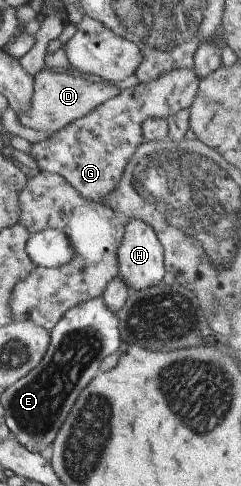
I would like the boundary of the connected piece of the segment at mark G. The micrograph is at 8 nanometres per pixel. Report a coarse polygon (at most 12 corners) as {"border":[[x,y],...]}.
{"border":[[193,68],[138,82],[29,154],[107,206],[142,122],[188,110]]}

